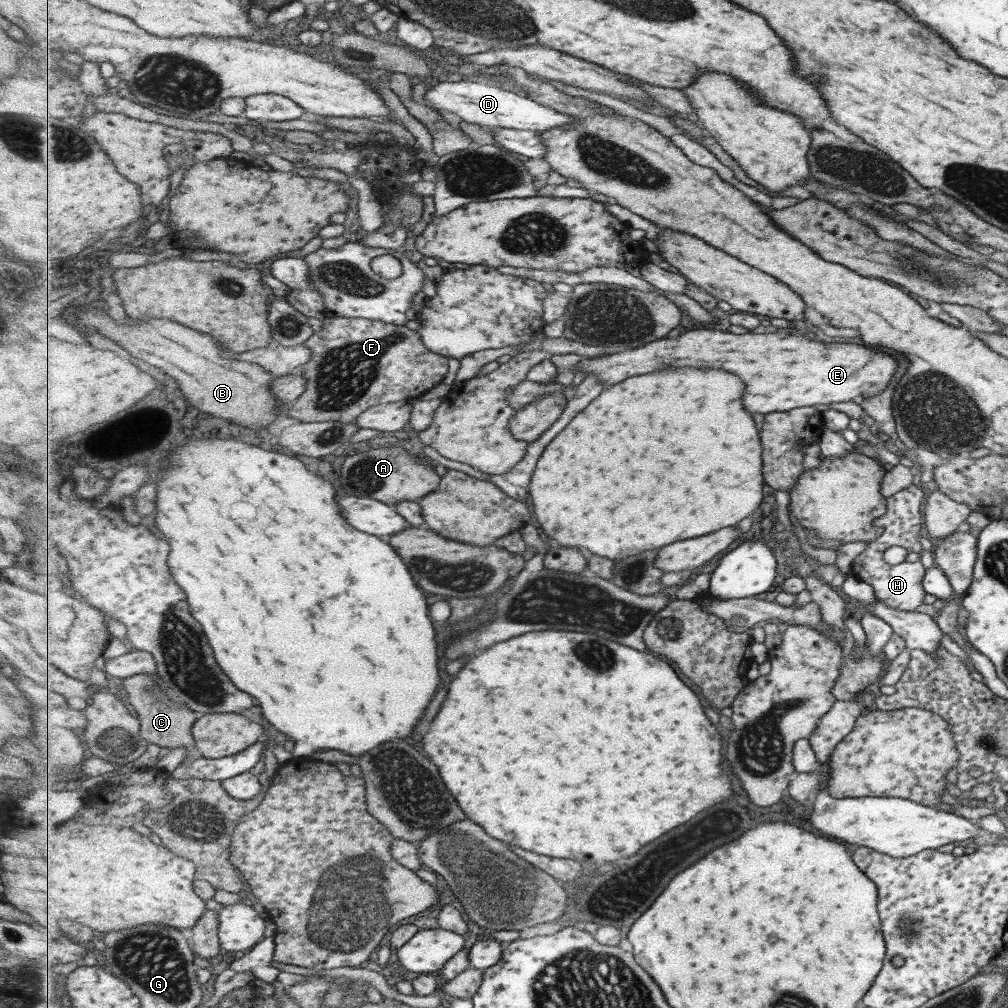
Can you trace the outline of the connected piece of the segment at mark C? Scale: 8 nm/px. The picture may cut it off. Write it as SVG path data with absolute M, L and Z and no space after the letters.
M136 674L122 680L123 688L129 694L129 702L138 713L141 721L141 736L149 743L153 743L163 748L179 748L183 746L189 751L183 763L192 763L195 759L201 758L196 748L196 738L193 736L193 725L198 721L197 714L186 704L175 704L169 695L153 681L151 676Z

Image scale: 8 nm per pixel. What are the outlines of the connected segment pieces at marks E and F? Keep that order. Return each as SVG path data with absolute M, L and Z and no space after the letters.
M693 330L677 338L662 339L639 349L627 350L601 358L591 358L577 364L577 371L596 374L607 386L623 382L637 374L677 368L677 366L709 366L741 374L745 382L745 406L759 414L781 413L815 404L849 402L855 396L871 398L879 394L893 372L897 360L883 352L871 352L857 344L821 344L811 342L805 334L788 334L775 330L775 334L731 334L719 330Z
M327 317L323 320L322 329L304 344L313 351L311 361L303 366L304 377L308 379L307 390L285 412L287 417L296 418L303 423L354 422L372 406L418 400L428 390L441 384L449 372L449 357L429 350L419 332L392 322Z

